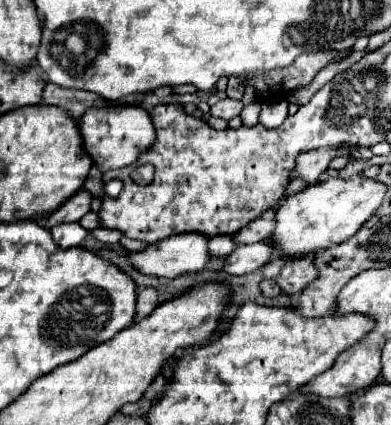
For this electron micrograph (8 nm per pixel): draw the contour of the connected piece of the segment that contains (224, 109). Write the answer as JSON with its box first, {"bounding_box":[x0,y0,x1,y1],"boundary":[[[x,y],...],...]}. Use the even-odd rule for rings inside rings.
{"bounding_box":[210,98,244,120],"boundary":[[[226,98],[226,100],[218,100],[218,102],[210,108],[210,114],[212,114],[212,116],[218,116],[218,118],[226,118],[226,120],[230,120],[230,118],[238,116],[242,108],[244,108],[242,102],[236,102],[236,100]]]}

